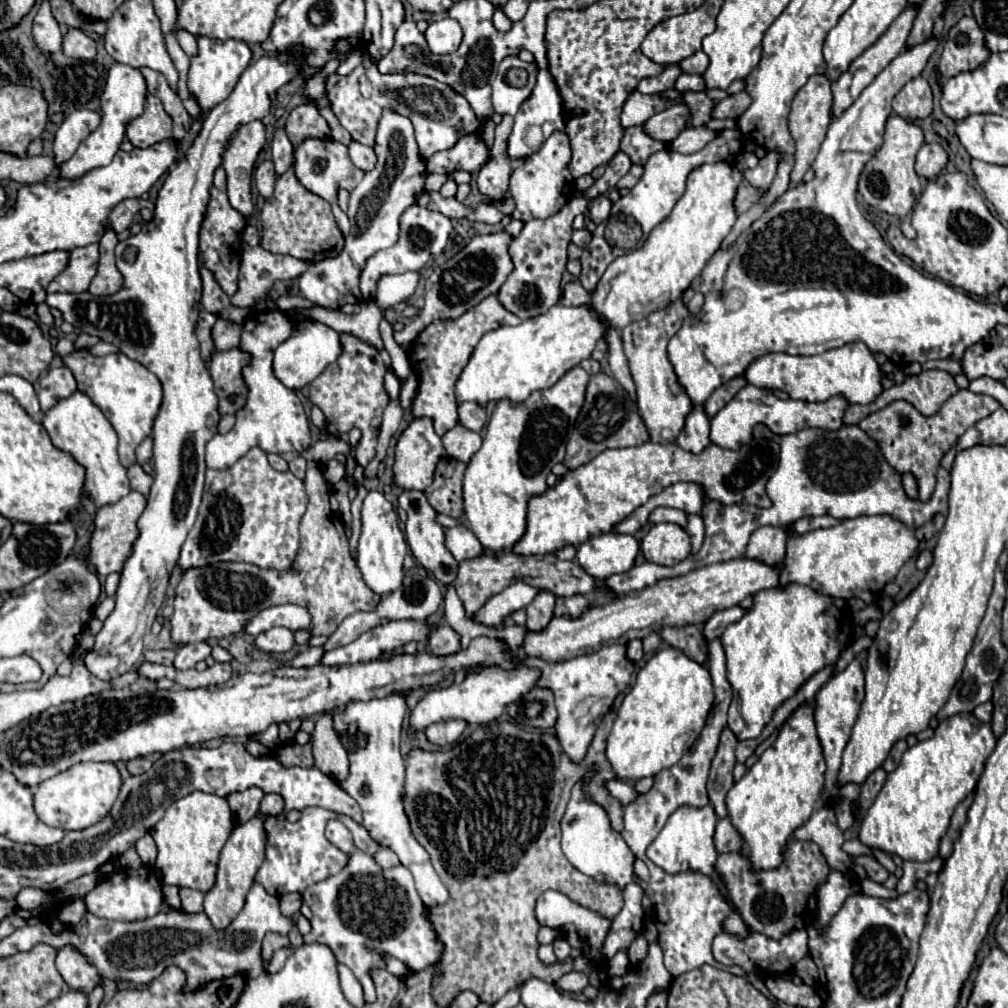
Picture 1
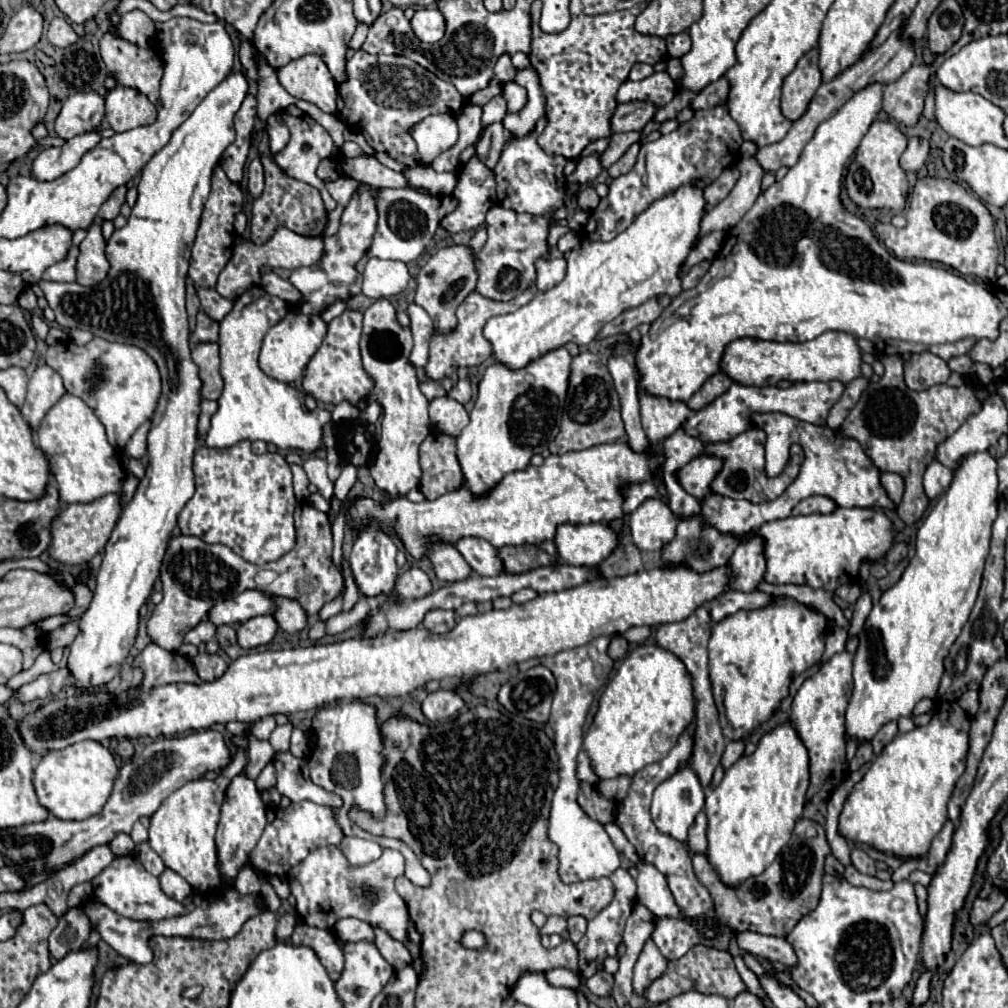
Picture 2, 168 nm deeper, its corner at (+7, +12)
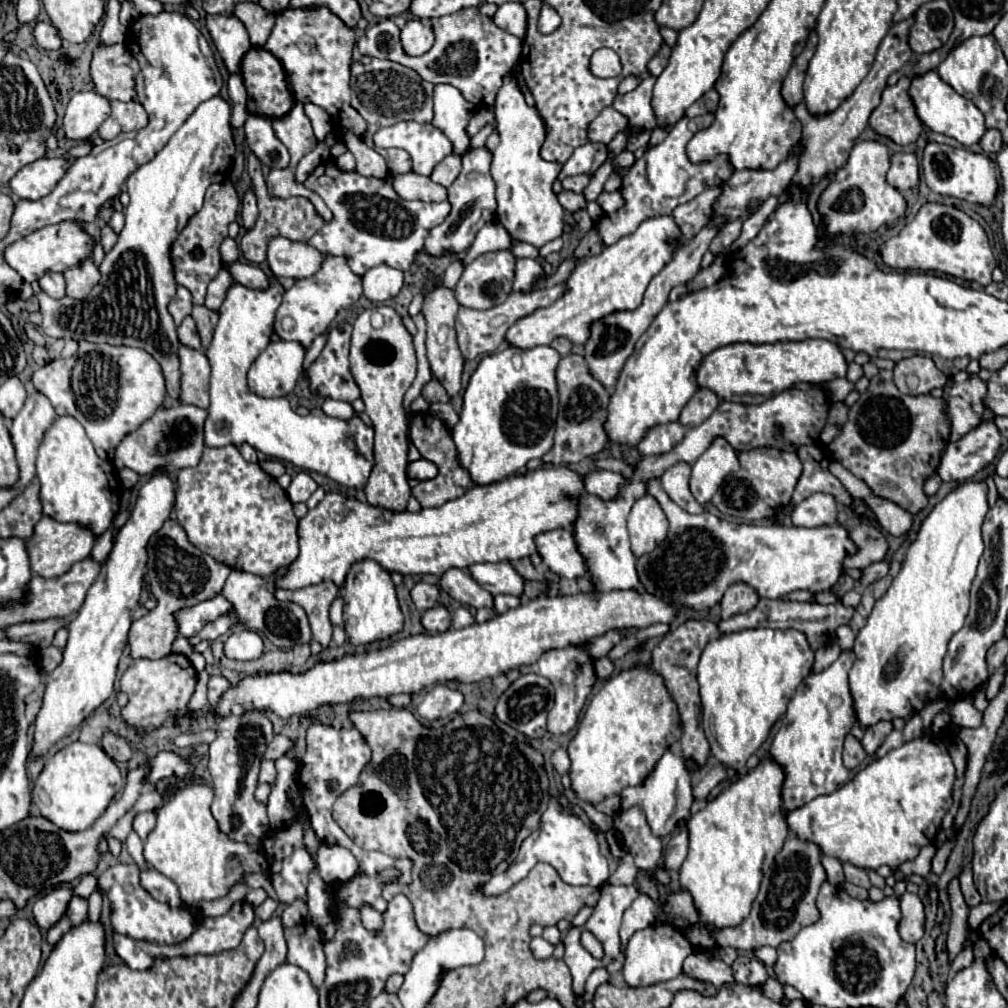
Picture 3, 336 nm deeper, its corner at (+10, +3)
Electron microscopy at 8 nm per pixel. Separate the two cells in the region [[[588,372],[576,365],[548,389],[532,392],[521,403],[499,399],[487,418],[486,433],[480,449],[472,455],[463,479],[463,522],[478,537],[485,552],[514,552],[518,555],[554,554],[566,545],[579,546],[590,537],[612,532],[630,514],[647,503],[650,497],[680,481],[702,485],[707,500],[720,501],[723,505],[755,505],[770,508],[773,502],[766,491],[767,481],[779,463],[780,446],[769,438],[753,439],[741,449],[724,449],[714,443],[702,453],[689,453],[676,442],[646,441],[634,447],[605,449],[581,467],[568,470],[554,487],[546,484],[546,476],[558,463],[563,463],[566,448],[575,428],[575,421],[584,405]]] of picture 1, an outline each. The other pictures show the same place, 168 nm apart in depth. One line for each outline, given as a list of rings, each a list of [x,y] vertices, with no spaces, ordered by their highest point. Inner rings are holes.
[[[576,365],[548,389],[532,392],[521,403],[499,399],[492,414],[487,418],[486,433],[480,449],[472,455],[463,479],[463,522],[478,537],[485,552],[512,552],[512,547],[526,532],[526,509],[528,499],[541,495],[548,489],[546,476],[558,463],[563,463],[566,448],[575,428],[575,421],[584,405],[588,372]]]
[[[769,438],[753,439],[737,450],[724,449],[710,442],[710,445],[699,454],[689,453],[676,442],[661,444],[646,441],[643,445],[634,447],[605,449],[589,463],[568,470],[554,487],[548,487],[541,495],[534,495],[528,499],[526,532],[516,541],[512,552],[525,556],[554,554],[566,545],[579,546],[579,543],[584,543],[590,537],[612,532],[618,523],[624,521],[636,508],[647,503],[650,497],[680,481],[702,485],[707,500],[720,501],[723,505],[755,505],[759,508],[770,508],[773,502],[767,495],[766,484],[778,468],[779,451],[777,441]]]

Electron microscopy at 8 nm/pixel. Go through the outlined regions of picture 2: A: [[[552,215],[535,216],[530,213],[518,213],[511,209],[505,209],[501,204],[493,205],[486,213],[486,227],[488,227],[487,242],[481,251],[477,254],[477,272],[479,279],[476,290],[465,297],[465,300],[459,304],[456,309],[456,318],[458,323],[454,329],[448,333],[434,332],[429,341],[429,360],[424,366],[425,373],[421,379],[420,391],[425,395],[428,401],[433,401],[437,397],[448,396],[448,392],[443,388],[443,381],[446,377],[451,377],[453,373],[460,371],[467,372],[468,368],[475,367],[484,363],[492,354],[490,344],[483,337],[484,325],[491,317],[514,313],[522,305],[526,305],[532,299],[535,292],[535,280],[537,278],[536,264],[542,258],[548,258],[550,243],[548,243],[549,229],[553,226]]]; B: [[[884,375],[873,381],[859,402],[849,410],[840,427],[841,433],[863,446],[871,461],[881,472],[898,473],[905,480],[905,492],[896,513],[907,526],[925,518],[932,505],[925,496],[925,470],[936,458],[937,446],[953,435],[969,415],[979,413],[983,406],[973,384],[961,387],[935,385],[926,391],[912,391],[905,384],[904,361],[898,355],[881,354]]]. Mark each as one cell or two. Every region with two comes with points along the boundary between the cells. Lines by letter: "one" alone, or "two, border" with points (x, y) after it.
A: two, border (534, 289), (524, 290), (515, 298), (506, 301), (495, 300), (476, 290)
B: one

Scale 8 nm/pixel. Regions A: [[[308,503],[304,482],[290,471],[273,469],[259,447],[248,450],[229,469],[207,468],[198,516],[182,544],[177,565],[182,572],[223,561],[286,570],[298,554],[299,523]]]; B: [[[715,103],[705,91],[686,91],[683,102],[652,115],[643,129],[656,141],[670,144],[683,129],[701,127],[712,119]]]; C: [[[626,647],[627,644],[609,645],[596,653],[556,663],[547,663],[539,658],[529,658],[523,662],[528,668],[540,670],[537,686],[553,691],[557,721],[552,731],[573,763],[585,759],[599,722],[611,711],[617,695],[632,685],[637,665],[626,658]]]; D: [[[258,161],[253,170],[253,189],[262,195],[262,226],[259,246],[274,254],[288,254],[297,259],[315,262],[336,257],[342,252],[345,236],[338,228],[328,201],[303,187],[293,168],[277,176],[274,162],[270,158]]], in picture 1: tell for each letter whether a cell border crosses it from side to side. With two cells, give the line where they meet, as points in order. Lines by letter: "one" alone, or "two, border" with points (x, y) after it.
A: one
B: two, border (682, 102), (686, 105), (690, 114), (690, 119), (686, 124), (687, 127)
C: one
D: two, border (277, 176), (271, 195), (262, 201)

